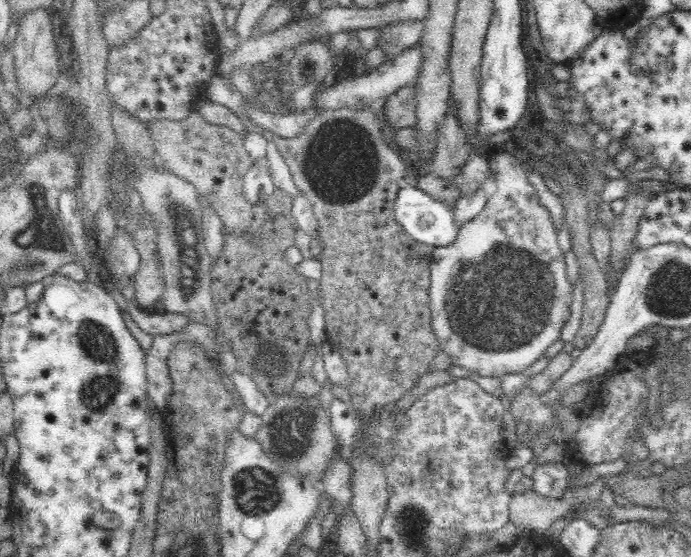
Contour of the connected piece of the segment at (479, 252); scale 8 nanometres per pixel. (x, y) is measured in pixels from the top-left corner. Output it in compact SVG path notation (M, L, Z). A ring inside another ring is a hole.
M502 151L492 156L488 156L489 165L497 184L495 193L487 198L484 208L470 222L465 222L462 228L459 228L456 241L446 247L434 247L432 260L430 262L430 313L432 319L433 333L438 337L439 350L449 355L453 363L460 364L462 367L472 370L474 376L494 377L501 379L502 376L517 373L523 373L534 362L537 362L540 356L544 355L546 349L552 346L564 328L564 324L571 314L571 304L573 300L573 285L568 281L566 273L565 253L562 252L557 242L557 231L550 219L550 213L544 205L538 201L536 188L528 181L528 176L524 166L514 157L514 151Z

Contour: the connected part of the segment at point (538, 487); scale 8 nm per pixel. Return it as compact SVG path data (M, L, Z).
M546 462L538 465L533 475L533 489L542 496L562 498L569 486L570 473L564 462Z

